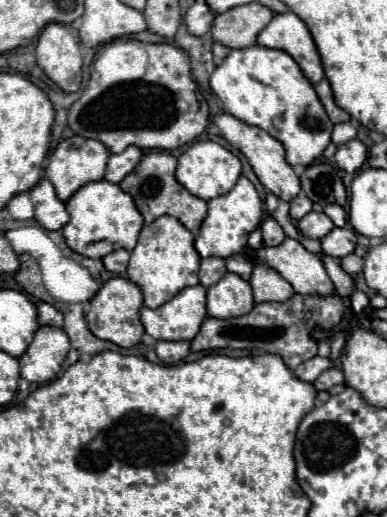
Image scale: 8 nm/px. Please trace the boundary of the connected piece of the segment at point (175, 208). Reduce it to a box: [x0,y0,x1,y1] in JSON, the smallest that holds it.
[120,151,206,233]

